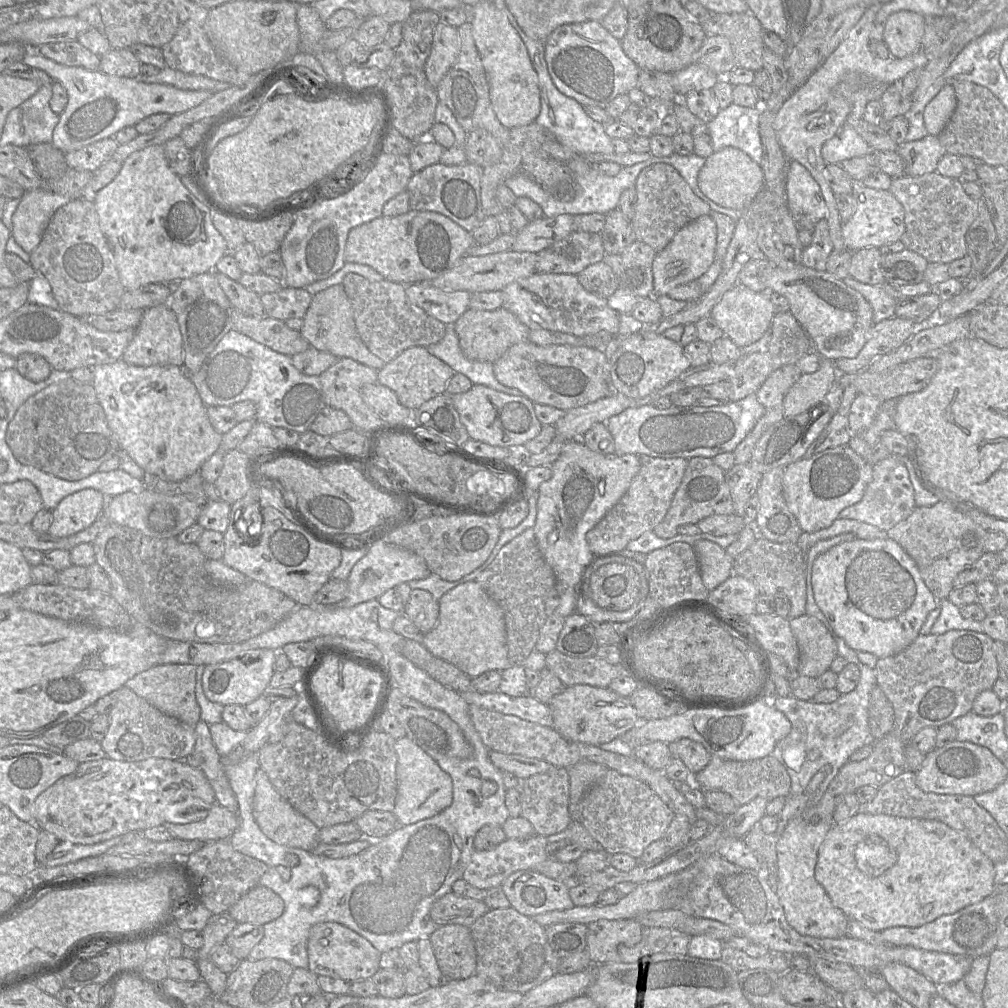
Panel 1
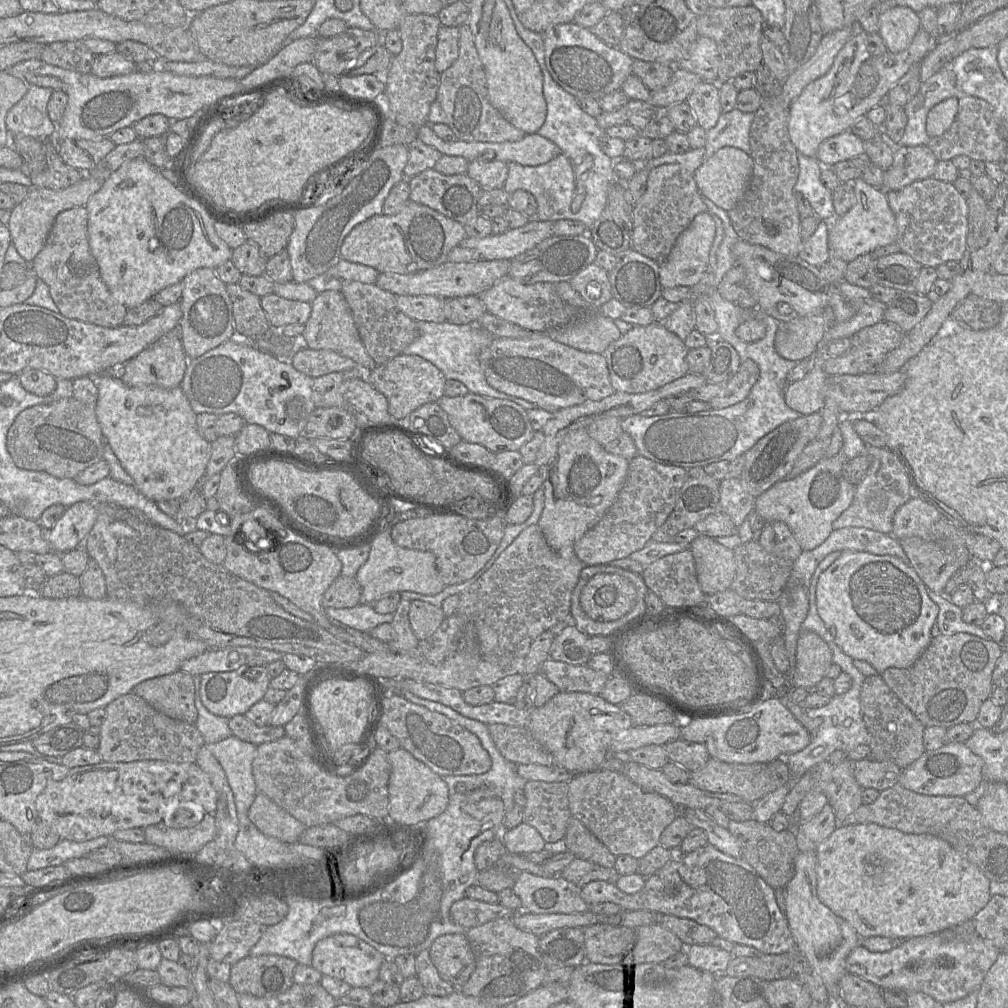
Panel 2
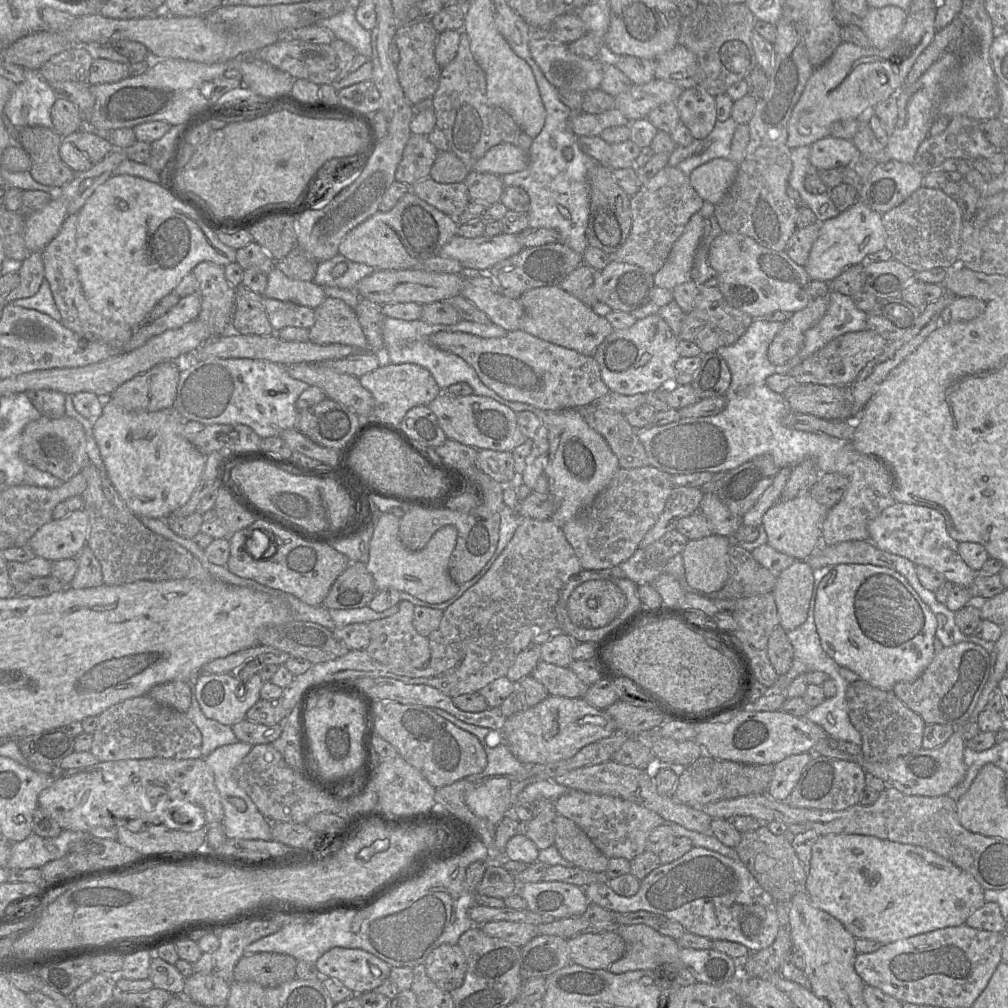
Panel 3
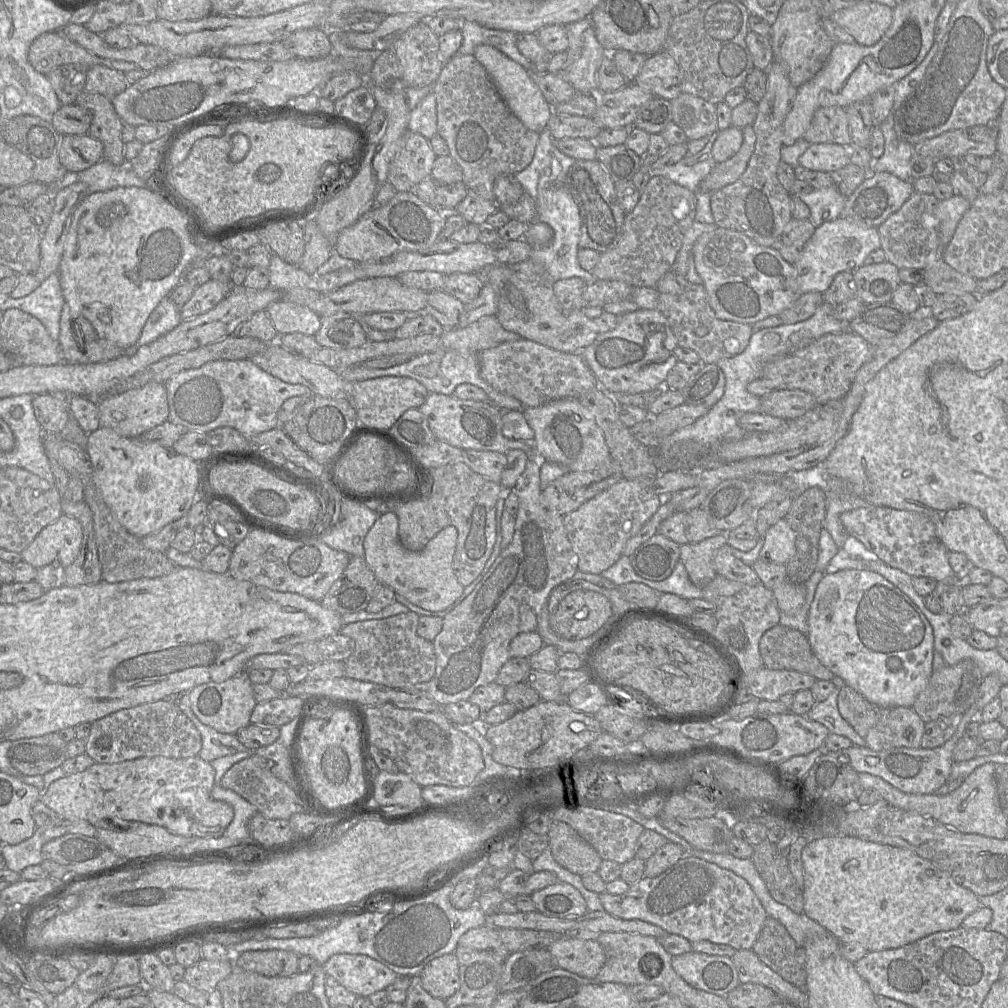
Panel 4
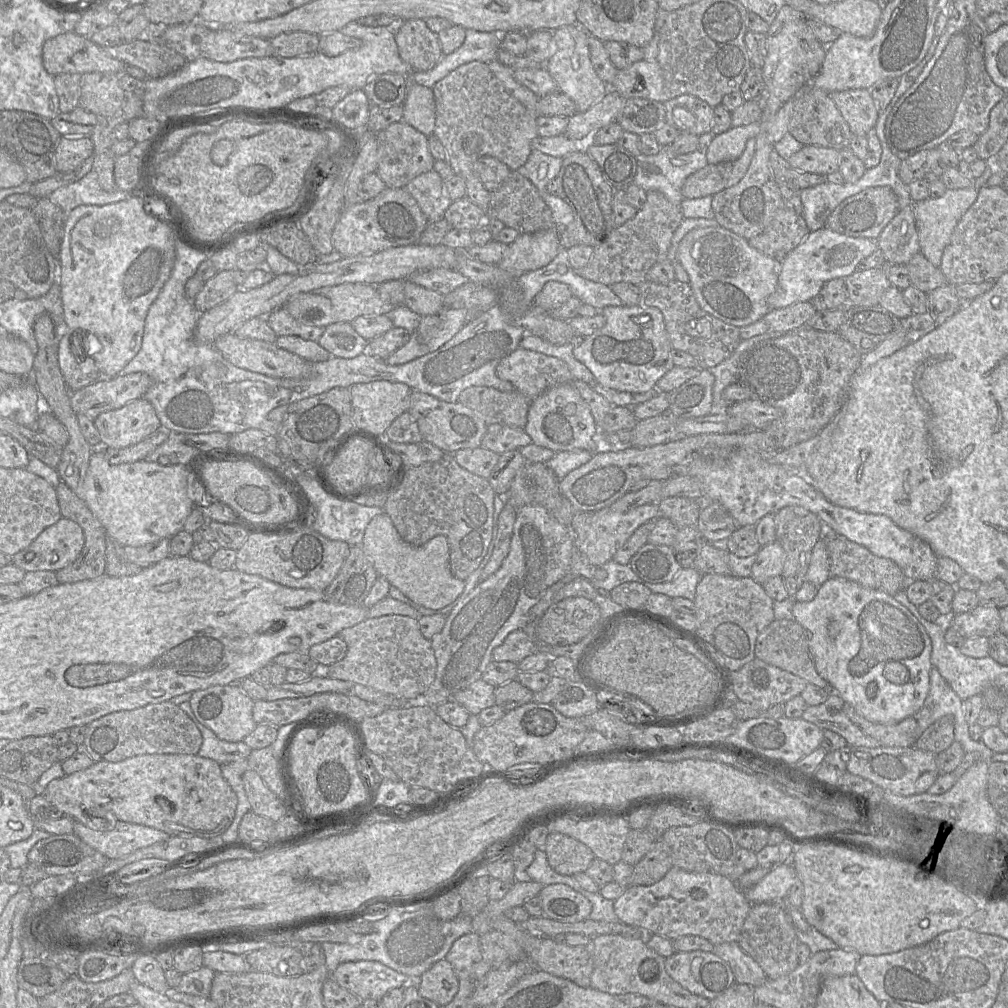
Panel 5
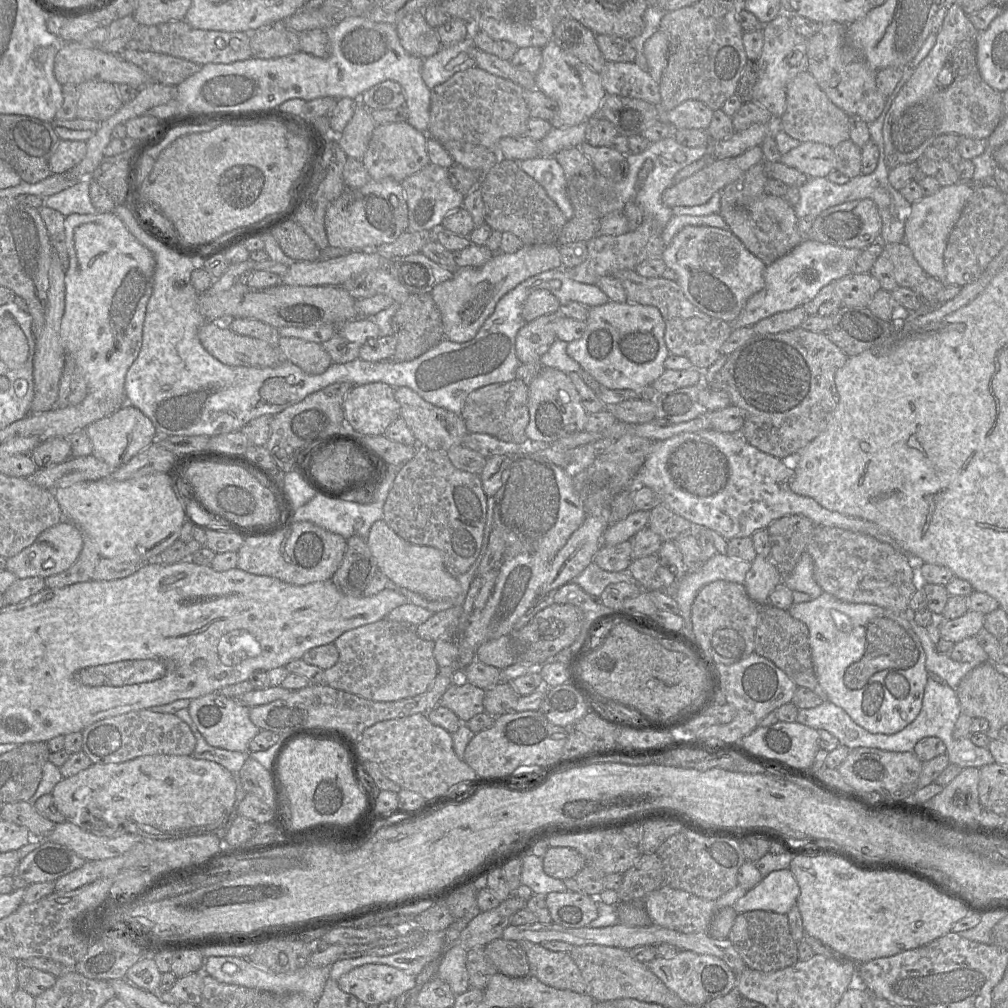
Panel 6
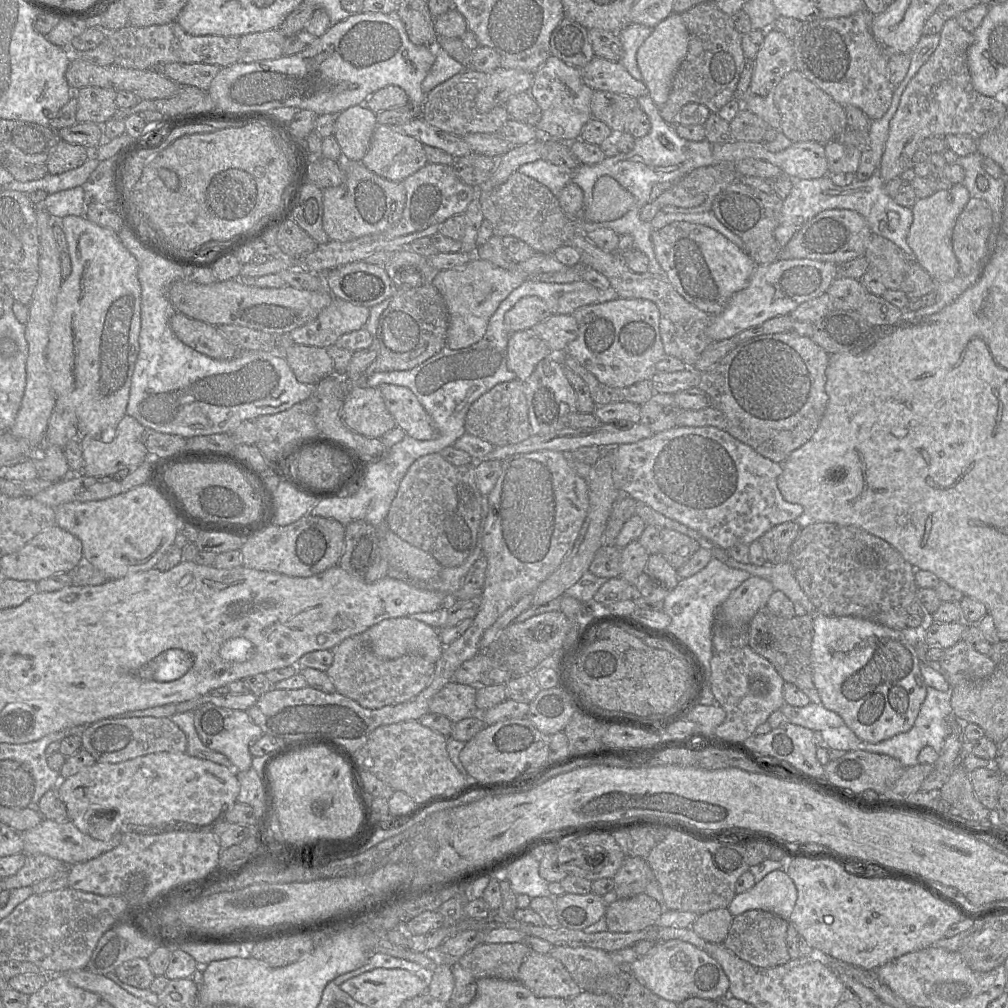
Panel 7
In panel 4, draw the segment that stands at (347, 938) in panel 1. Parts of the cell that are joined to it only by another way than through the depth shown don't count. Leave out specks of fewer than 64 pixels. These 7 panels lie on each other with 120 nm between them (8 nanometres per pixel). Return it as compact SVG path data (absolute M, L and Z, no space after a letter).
M334 954L322 966L326 975L357 996L364 997L385 989L399 975L364 954Z

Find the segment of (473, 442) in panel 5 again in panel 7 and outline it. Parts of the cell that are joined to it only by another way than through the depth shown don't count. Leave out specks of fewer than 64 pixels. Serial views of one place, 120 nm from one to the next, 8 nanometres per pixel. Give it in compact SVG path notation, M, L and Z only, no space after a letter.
M381 384L378 387L388 412L408 436L431 440L437 436L431 417L407 387Z

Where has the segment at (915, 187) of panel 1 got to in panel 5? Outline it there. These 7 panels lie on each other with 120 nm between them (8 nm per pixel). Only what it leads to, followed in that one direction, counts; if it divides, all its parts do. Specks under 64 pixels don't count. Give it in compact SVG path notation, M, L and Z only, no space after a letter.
M914 203L901 209L881 231L877 245L889 263L906 265L911 258L920 253L919 237L914 217Z

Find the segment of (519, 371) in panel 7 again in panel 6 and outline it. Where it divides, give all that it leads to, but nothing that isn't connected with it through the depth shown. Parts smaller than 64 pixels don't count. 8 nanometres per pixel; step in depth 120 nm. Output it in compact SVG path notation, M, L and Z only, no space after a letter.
M559 312L541 316L526 324L518 331L515 341L516 355L521 364L540 362L541 356L548 351L552 343L556 340L554 331L554 321L562 315Z

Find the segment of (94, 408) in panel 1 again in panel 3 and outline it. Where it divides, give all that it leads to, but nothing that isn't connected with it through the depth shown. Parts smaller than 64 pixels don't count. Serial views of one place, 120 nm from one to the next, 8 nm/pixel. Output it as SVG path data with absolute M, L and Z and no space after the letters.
M43 415L29 422L22 433L21 458L29 465L68 481L90 462L86 452L86 435L83 426L74 418L64 415L51 419Z

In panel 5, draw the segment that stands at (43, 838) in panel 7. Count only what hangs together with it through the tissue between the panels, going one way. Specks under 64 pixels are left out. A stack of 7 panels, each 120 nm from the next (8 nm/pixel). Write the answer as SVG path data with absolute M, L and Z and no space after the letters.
M75 821L73 834L109 860L125 857L140 848L169 838L169 835L161 830L122 822L117 823L111 830L97 831Z

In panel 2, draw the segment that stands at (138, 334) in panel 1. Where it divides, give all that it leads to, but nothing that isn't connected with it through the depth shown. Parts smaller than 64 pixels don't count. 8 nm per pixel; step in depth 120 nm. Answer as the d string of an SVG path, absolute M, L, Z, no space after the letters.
M179 324L177 328L166 333L148 348L119 366L118 372L124 384L130 387L157 386L164 389L180 387L187 367L181 339L179 337Z

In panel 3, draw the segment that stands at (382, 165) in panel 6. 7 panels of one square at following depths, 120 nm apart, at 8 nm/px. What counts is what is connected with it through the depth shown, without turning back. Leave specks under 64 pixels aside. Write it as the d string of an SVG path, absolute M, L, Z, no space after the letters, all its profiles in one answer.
M411 133L397 166L395 180L412 186L429 177L438 152L426 136Z

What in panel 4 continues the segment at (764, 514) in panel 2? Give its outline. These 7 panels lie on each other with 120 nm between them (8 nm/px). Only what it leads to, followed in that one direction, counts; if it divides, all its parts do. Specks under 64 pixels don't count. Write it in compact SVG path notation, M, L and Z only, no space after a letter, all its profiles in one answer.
M782 518L767 530L759 558L786 565L795 552L795 534L786 519Z

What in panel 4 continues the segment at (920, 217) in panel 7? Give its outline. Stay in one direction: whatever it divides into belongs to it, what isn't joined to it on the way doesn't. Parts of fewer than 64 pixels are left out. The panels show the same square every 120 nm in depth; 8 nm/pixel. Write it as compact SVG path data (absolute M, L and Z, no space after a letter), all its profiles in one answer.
M957 195L938 202L935 216L939 222L938 235L943 246L946 247L949 244L959 221L970 206L970 201Z

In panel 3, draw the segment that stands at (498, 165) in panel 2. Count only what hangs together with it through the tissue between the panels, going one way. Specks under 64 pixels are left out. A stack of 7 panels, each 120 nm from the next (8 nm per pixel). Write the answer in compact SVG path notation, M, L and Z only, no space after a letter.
M470 170L464 181L469 191L469 202L500 202L504 185L502 178L492 173Z

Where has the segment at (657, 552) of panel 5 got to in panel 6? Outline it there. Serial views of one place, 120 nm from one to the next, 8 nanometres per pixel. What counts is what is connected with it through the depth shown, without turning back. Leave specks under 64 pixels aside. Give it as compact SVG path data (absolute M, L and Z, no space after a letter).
M658 554L634 559L628 569L643 591L661 590L675 582L675 575L667 564L662 563Z

